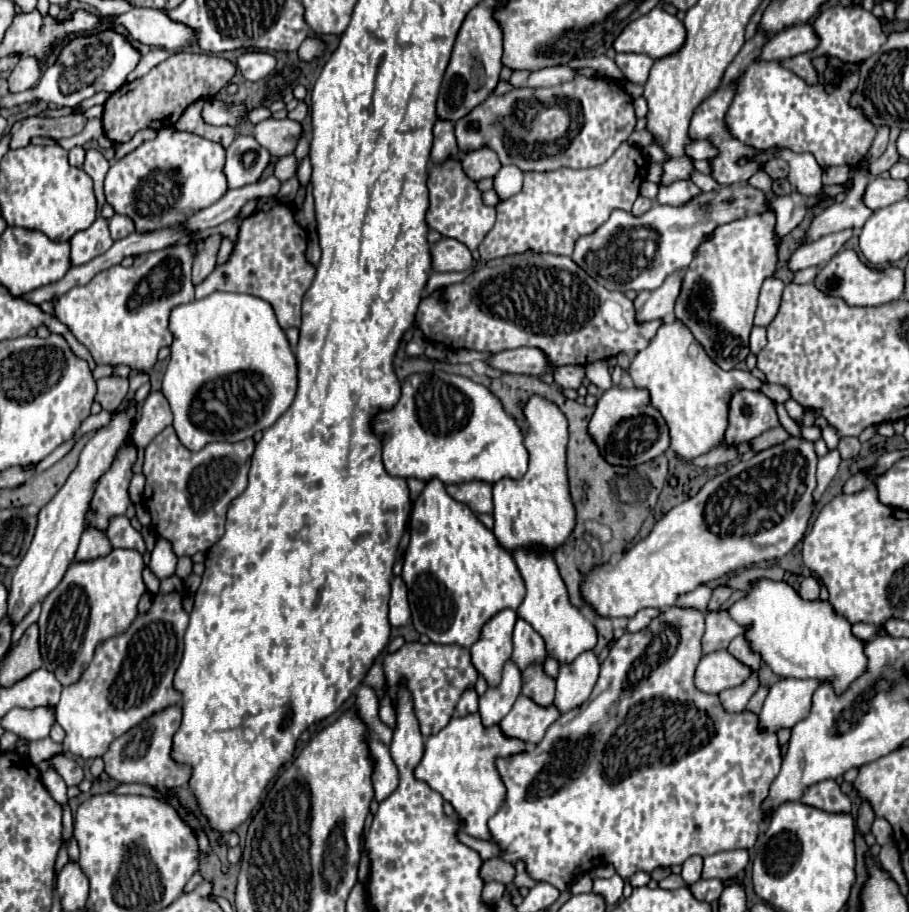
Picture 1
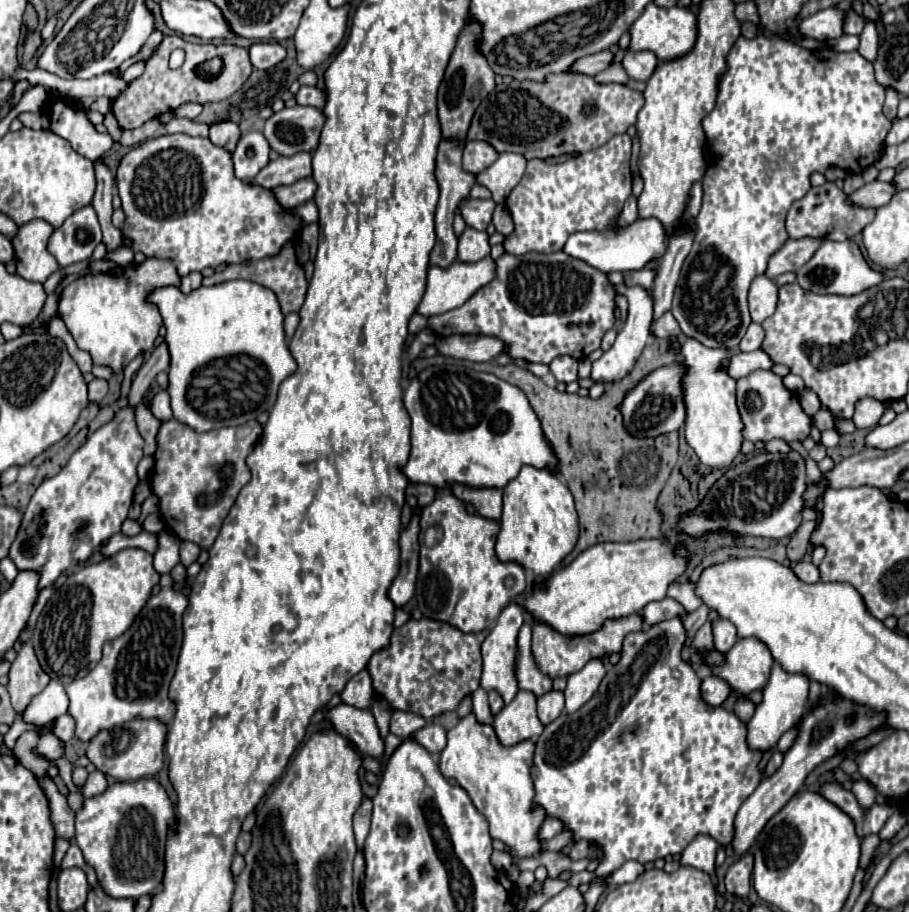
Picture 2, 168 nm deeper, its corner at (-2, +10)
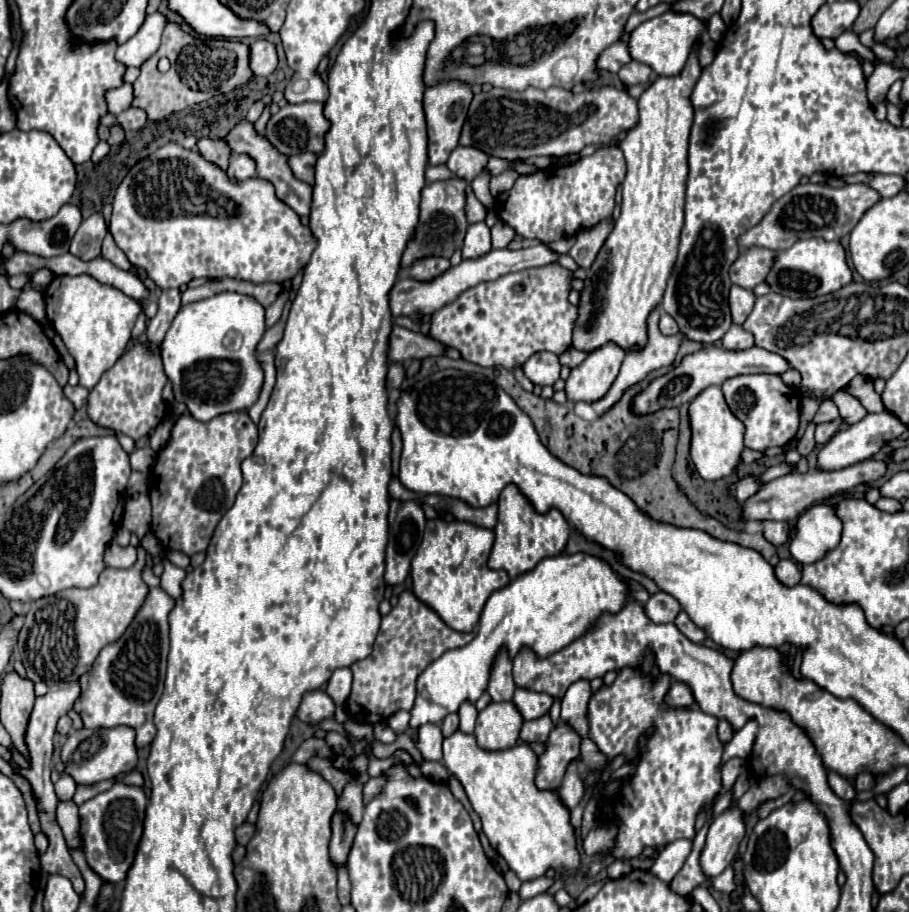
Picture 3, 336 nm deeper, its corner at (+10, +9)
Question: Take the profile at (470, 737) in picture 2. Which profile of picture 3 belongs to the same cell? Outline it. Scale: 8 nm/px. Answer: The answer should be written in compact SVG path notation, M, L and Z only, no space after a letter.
M458 730L450 738L444 738L442 762L448 772L462 782L492 848L508 862L510 870L514 870L522 882L540 878L548 870L578 870L578 834L570 824L570 810L562 804L558 790L538 790L534 784L538 756L528 744L488 752L476 744L472 734L462 734Z

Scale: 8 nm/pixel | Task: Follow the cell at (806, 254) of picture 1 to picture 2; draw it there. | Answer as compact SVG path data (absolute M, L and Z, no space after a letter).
M800 237L800 239L788 239L780 251L772 255L772 261L768 263L766 275L770 279L776 279L778 275L786 271L796 271L802 265L806 265L818 247L822 245L822 239L818 237Z

